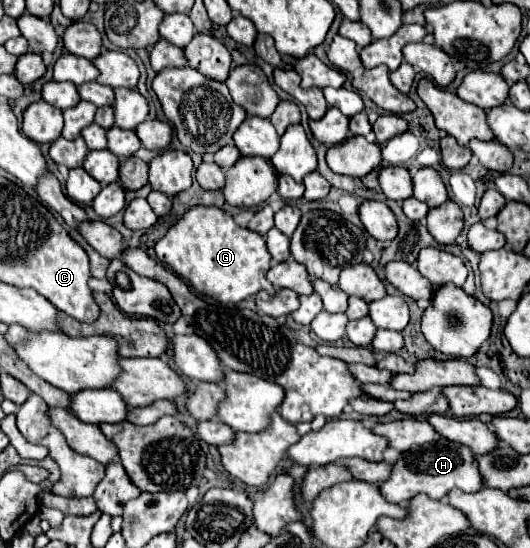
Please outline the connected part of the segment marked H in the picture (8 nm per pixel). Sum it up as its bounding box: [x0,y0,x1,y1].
[380,438,484,504]

